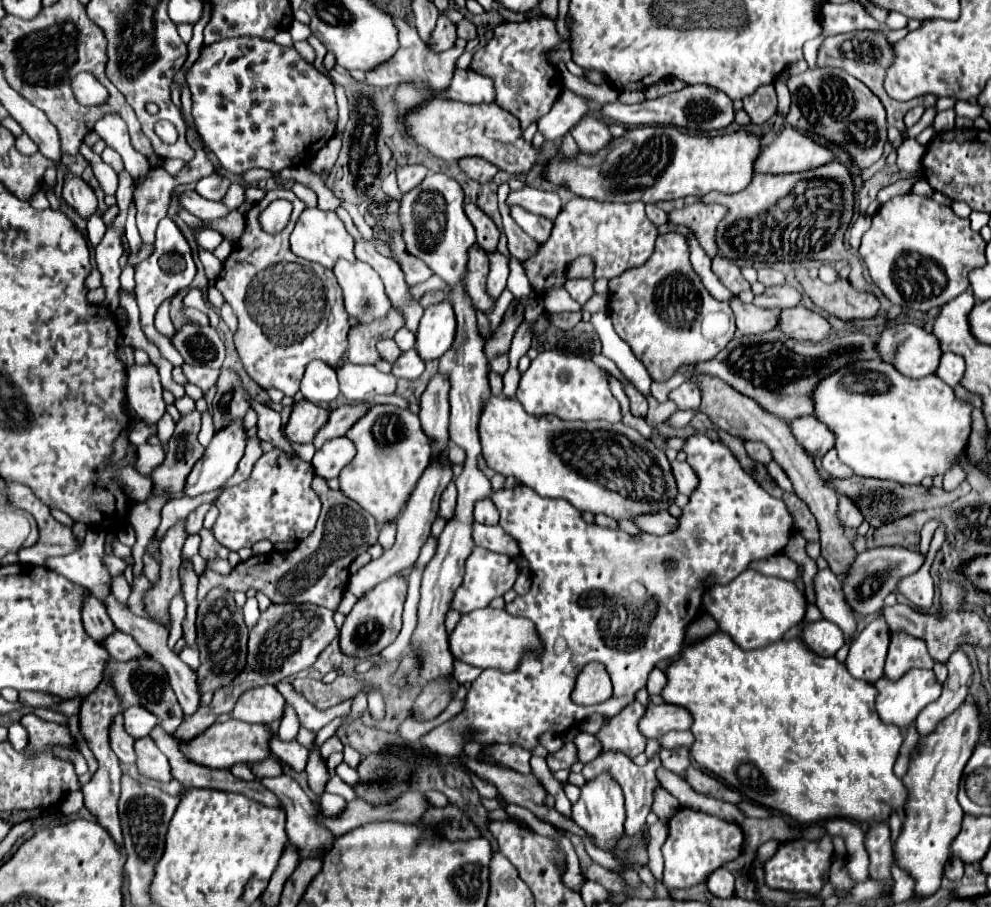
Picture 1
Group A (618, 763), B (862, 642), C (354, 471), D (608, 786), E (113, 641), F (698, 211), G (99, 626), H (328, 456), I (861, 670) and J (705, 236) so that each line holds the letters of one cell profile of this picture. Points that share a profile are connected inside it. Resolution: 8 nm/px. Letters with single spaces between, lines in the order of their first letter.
A
B I
C
D
E
F J
G
H

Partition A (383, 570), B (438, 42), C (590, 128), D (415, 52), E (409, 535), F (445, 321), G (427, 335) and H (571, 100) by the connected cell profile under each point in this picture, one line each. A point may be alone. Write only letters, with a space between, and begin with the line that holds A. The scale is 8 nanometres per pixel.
A E
B
C
D
F G
H

